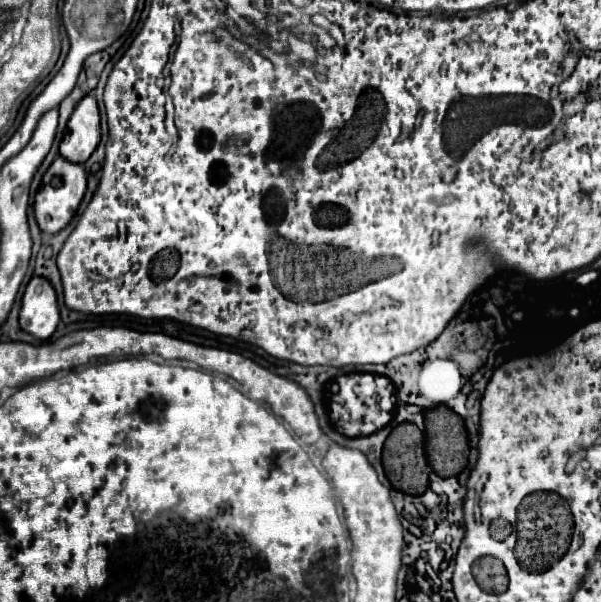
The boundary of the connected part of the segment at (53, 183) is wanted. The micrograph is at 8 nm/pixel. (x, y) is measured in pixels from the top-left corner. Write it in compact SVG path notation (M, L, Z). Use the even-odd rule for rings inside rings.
M57 157L51 163L51 167L47 169L47 173L43 175L41 189L35 195L35 217L37 217L39 229L45 233L61 231L75 215L75 211L85 195L85 189L87 189L87 173L85 173L83 165L65 161L63 157Z

